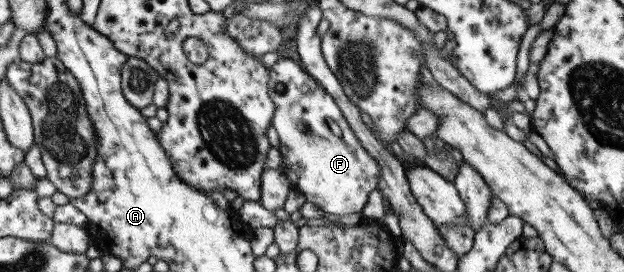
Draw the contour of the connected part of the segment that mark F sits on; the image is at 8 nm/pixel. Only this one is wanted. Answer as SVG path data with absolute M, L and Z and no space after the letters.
M284 55L268 67L267 93L273 102L270 125L278 137L276 149L281 156L279 170L287 178L290 187L301 193L305 201L313 203L324 213L331 215L351 215L362 211L370 191L376 188L380 171L375 158L359 145L352 129L347 125L341 110L333 98L305 70Z

